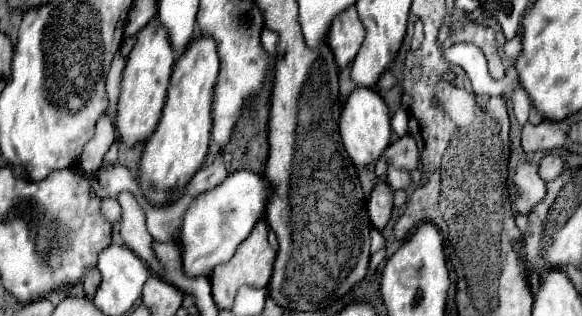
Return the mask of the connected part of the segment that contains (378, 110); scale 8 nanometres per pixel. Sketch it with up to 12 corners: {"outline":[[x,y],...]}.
{"outline":[[373,88],[347,98],[339,130],[355,166],[389,146],[391,116]]}

